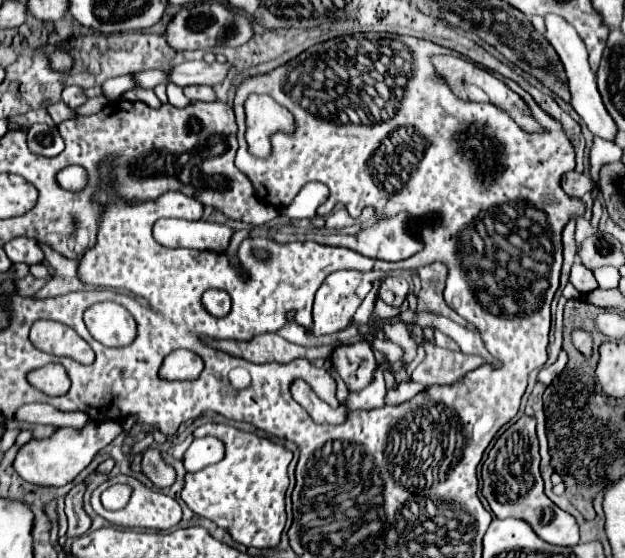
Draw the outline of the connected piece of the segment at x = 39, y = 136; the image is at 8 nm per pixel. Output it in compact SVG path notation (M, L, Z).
M35 123L27 131L27 145L33 153L45 155L45 157L55 157L65 149L63 137L59 135L57 127Z

